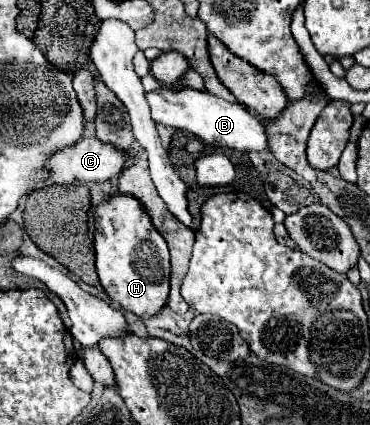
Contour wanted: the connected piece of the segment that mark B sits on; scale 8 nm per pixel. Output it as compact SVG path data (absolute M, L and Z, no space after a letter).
M159 87L147 93L147 103L151 107L151 119L161 125L171 125L173 129L185 129L201 139L209 147L231 147L239 151L261 151L267 149L267 137L263 125L241 105L223 101L207 91L195 91L189 87Z

